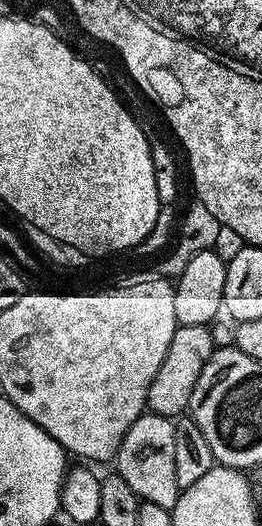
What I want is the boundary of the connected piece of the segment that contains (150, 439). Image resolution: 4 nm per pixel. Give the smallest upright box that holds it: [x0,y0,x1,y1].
[115,414,182,509]

